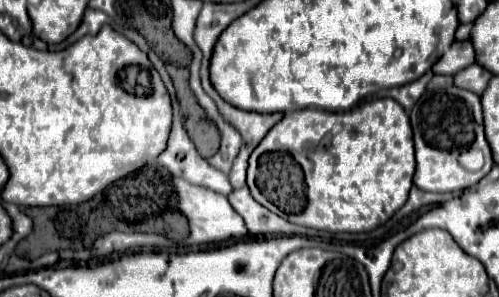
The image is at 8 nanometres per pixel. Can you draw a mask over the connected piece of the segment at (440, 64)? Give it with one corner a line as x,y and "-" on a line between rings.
469,41
463,43
453,43
443,57
431,67
431,71
435,75
455,75
459,73
463,67
469,67
471,63
475,63
475,55
473,55
473,47

